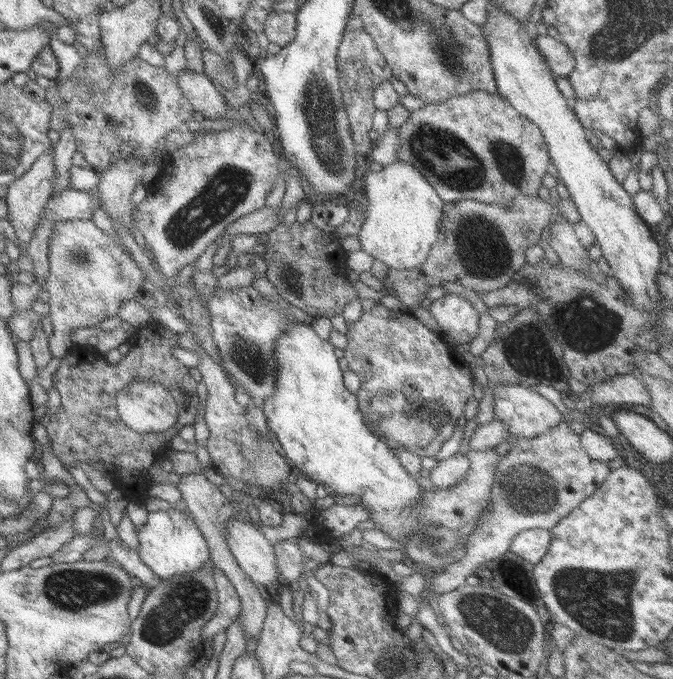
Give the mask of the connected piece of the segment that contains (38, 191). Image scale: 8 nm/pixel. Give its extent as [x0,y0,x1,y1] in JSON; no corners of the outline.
[5,154,53,246]

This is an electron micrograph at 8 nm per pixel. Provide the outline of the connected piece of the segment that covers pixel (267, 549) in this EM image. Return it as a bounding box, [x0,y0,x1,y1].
[226,519,279,595]

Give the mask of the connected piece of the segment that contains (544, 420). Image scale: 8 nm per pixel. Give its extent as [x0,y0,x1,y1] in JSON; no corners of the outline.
[492,383,565,439]

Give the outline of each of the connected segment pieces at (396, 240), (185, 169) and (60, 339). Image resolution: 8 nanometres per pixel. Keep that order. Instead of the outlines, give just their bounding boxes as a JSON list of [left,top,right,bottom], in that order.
[[355,160,443,270],[132,124,282,282],[44,220,142,359]]

